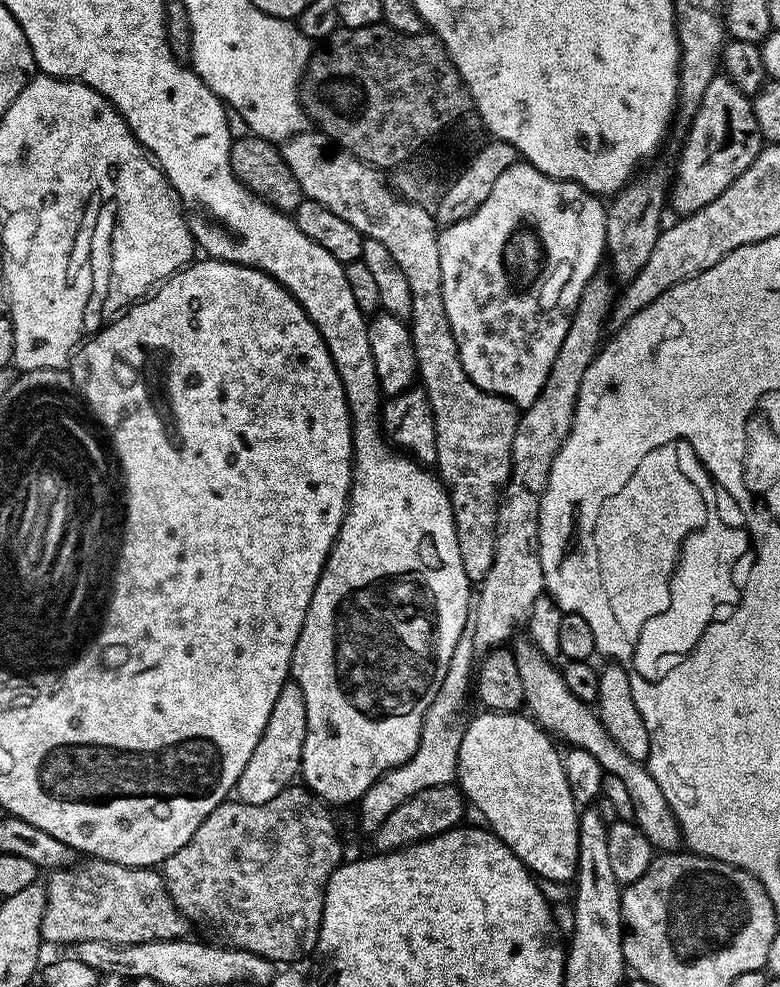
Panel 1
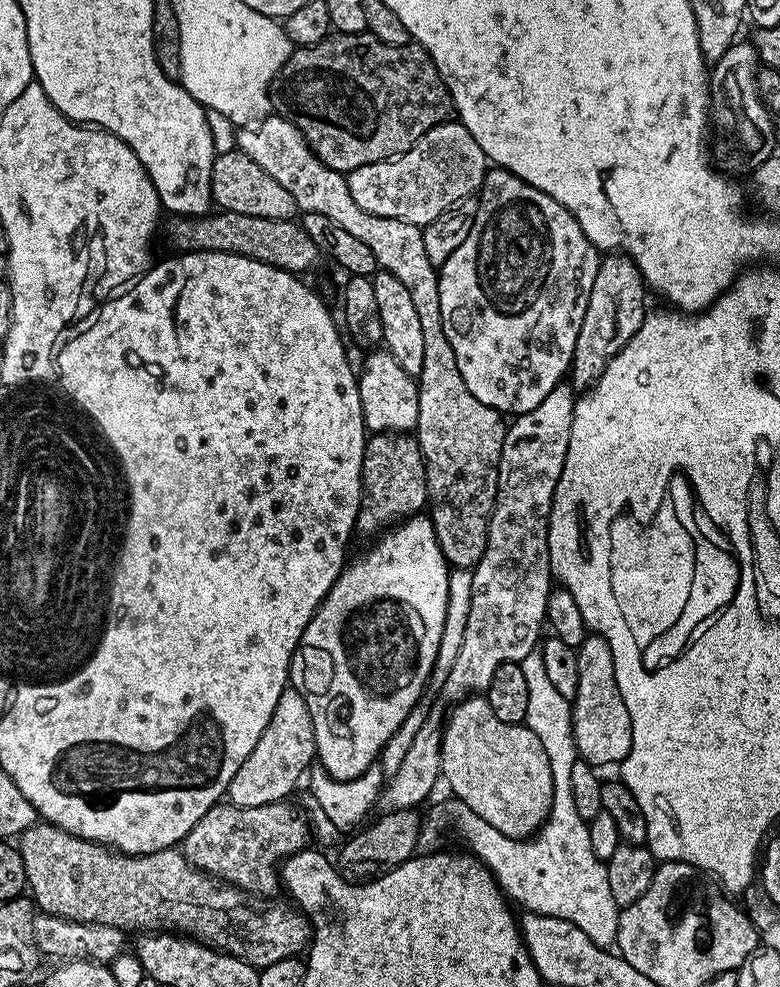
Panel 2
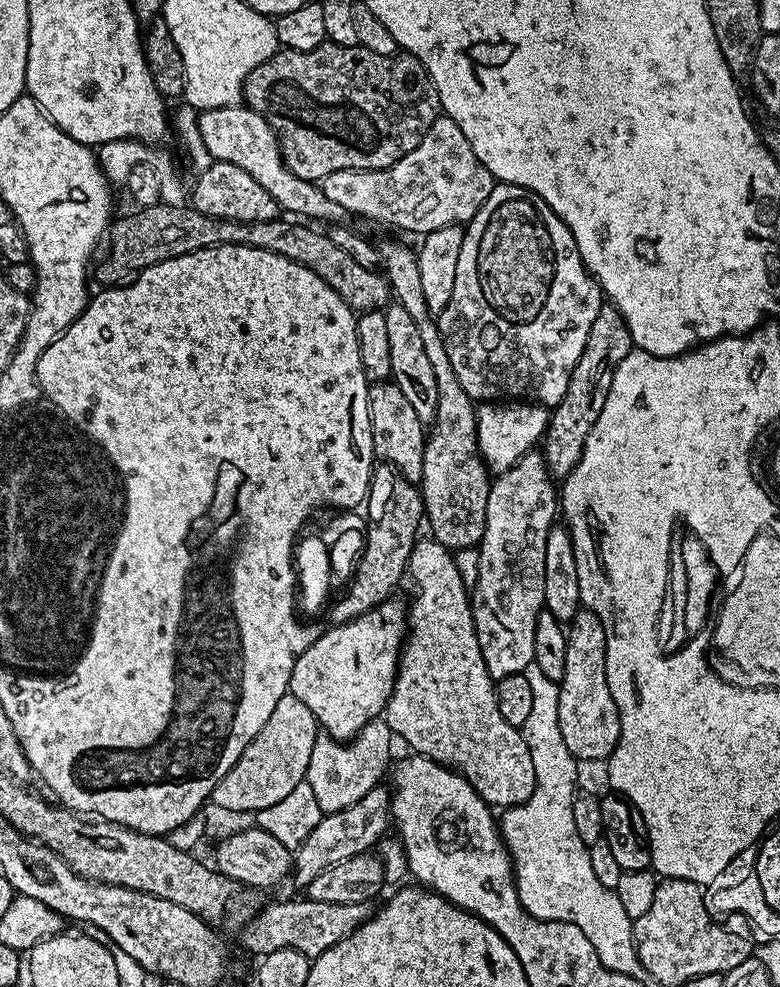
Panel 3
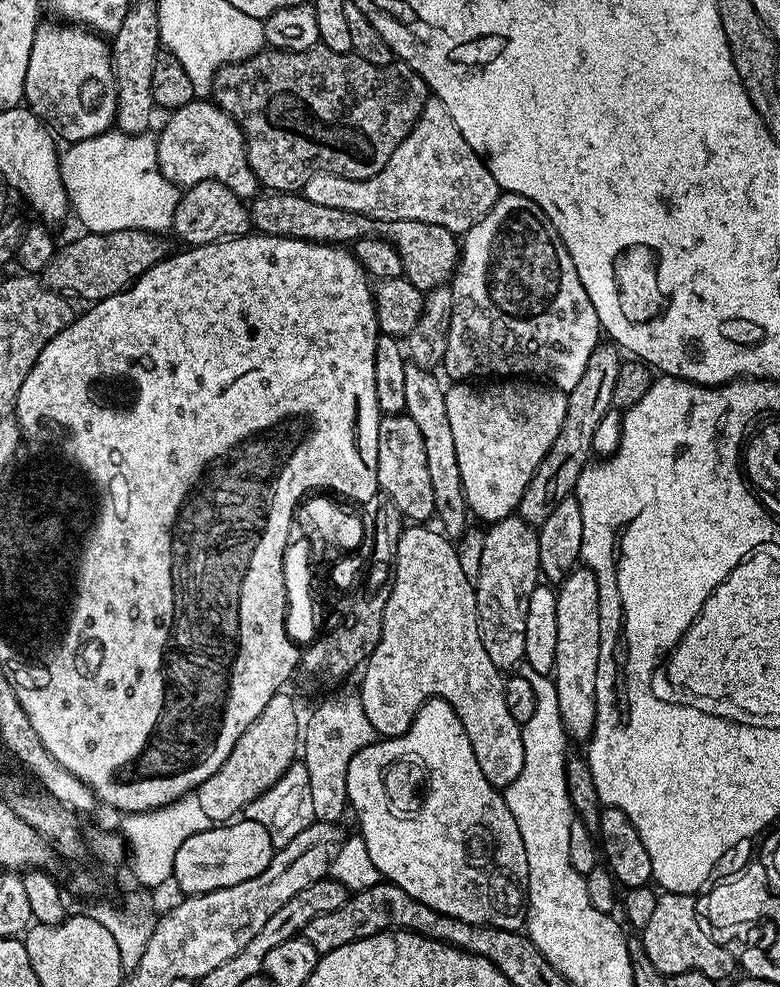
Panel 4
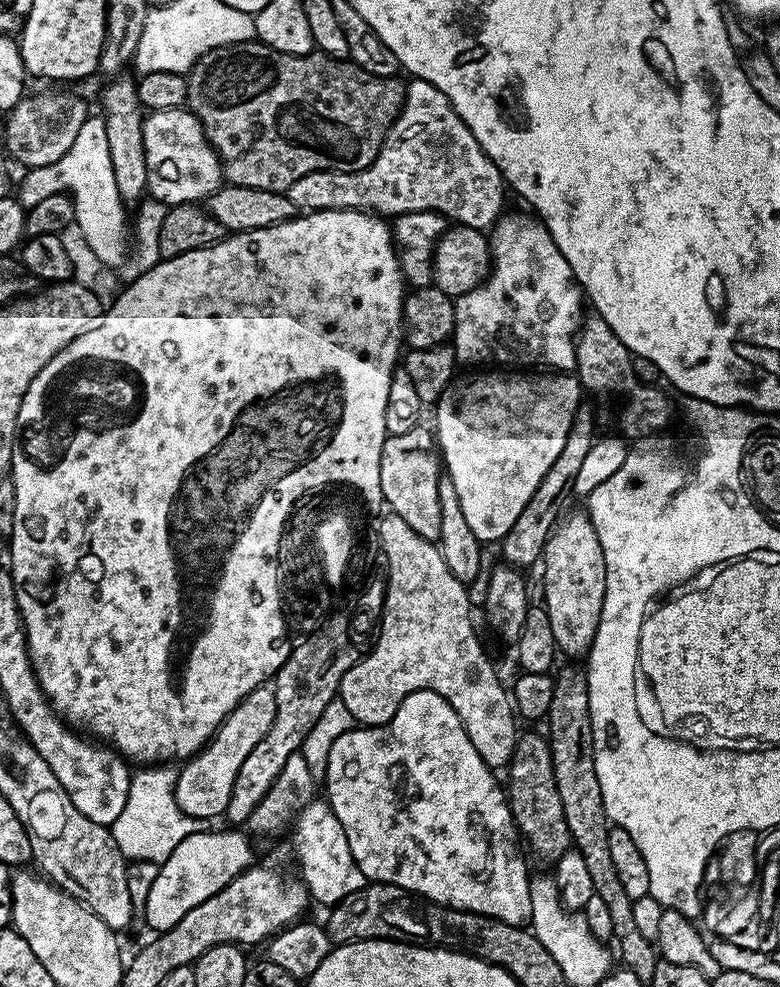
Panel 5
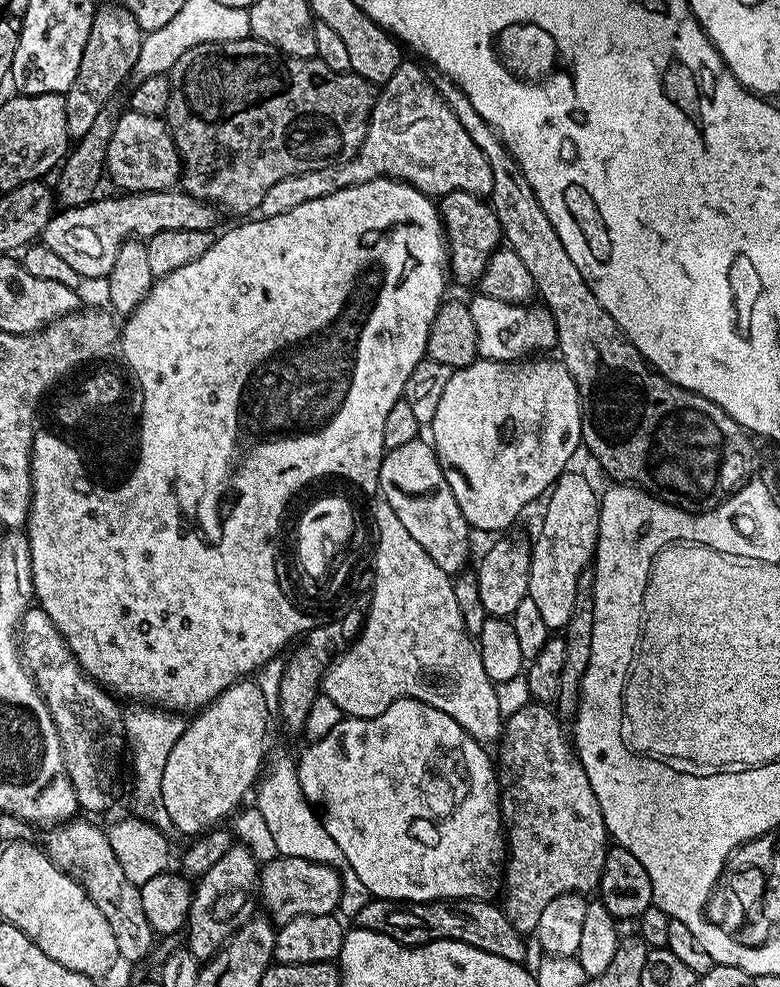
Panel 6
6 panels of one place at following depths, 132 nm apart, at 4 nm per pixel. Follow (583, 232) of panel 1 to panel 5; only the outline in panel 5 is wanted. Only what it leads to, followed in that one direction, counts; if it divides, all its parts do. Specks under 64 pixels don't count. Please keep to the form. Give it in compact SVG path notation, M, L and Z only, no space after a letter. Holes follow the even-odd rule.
M516 212L513 216L508 216L509 214L501 215L500 219L492 225L490 229L490 251L492 253L492 263L490 265L490 271L488 273L488 279L484 283L477 286L474 290L470 290L466 294L455 297L454 303L456 305L456 329L452 331L452 339L450 341L451 347L456 349L456 359L461 365L464 364L484 364L480 366L524 366L520 364L533 364L533 369L536 370L551 370L556 374L568 374L573 371L576 367L576 333L580 331L580 325L582 323L582 317L585 315L586 309L584 309L585 301L582 299L582 289L576 282L576 275L570 270L570 262L566 262L566 258L562 258L562 250L558 250L558 246L554 242L554 238L548 232L547 226L538 219L535 215L527 214L528 216L523 216L522 213Z

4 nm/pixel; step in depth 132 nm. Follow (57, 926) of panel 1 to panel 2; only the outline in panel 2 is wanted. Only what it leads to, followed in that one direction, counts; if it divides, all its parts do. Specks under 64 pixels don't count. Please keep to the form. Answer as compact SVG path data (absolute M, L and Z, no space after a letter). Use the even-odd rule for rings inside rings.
M37 822L25 830L18 837L18 847L26 866L27 887L30 889L31 899L46 916L114 926L125 934L155 934L165 931L191 936L192 939L209 944L220 952L229 952L234 958L254 966L257 970L274 966L274 962L282 962L282 958L299 957L312 943L312 926L299 908L287 903L272 904L259 912L254 905L248 904L252 902L240 889L224 883L223 880L217 880L206 872L199 872L184 857L183 851L176 848L130 856L105 845L95 844L92 840L84 840L81 836L70 834L47 822Z

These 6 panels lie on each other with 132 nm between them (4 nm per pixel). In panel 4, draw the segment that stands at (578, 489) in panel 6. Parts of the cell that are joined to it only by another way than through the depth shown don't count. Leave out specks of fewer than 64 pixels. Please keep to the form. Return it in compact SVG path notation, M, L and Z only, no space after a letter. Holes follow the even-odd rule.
M583 566L573 568L556 588L558 602L558 650L554 679L564 728L573 741L587 742L596 728L596 675L600 653L598 578Z

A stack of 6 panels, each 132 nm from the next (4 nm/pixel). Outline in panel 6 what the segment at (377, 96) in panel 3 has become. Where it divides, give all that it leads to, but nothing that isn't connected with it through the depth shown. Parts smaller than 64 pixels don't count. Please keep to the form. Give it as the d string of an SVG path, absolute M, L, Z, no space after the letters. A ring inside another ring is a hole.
M255 38L194 46L190 50L186 50L186 54L182 54L182 58L178 58L178 62L172 67L170 79L172 93L170 94L170 106L166 113L166 123L168 129L172 131L176 149L180 151L183 167L187 171L188 168L192 171L189 176L187 173L183 177L183 191L190 193L191 196L198 197L200 200L209 201L221 209L224 207L228 212L255 213L259 209L266 190L270 190L270 186L274 186L274 182L282 182L282 178L290 178L303 172L327 168L329 164L343 164L345 160L354 158L356 151L360 149L366 138L366 130L378 95L377 89L369 80L356 75L351 70L335 72L330 70L326 66L326 62L322 62L319 58L287 56L284 52L279 52L274 46Z

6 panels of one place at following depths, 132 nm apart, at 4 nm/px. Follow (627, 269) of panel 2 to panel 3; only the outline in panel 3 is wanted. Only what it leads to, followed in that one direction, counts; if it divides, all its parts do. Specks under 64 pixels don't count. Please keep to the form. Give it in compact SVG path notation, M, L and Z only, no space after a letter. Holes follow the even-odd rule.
M610 302L601 303L598 318L594 318L594 326L590 326L590 334L586 334L582 358L578 358L570 374L570 382L566 386L566 394L562 394L562 402L551 409L548 428L542 437L542 455L553 481L562 482L572 473L574 466L578 466L584 442L594 422L598 422L602 406L606 406L606 394L610 394L614 370L618 362L622 362L622 358L626 358L626 354L633 351L633 348L630 330L622 314Z

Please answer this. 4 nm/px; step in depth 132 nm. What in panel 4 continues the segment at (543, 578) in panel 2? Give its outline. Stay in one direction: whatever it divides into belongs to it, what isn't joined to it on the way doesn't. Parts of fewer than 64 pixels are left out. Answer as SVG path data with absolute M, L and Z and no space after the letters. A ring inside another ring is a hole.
M513 514L495 521L484 536L480 573L474 581L476 623L480 625L482 646L486 646L490 662L501 670L515 669L523 661L526 650L526 606L530 606L530 594L542 580L538 531Z

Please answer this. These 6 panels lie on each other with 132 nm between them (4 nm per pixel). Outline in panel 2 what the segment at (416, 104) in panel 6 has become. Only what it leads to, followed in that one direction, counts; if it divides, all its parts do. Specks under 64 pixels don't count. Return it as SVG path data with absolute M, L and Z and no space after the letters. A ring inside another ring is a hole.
M445 122L434 126L410 150L398 154L394 158L386 158L382 162L370 162L370 166L358 166L353 172L347 173L350 198L366 214L374 214L382 218L398 218L402 222L425 225L434 222L446 210L450 210L458 202L475 197L480 191L484 176L488 173L490 161L487 154L474 142L474 134L466 130L459 122Z

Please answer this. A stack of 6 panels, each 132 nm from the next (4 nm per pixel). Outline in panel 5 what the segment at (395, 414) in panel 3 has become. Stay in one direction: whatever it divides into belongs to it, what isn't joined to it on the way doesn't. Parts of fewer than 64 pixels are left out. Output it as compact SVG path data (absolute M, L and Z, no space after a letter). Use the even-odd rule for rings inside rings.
M421 426L406 434L385 435L382 446L382 494L384 503L422 538L439 541L442 530L442 502L438 502L438 486L442 475L442 457L435 435Z

